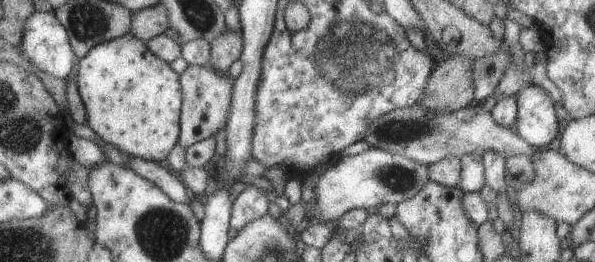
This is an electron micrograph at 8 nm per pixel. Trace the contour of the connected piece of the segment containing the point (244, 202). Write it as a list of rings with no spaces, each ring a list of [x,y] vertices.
[[[250,185],[235,200],[234,210],[232,210],[232,227],[237,232],[242,231],[248,224],[266,216],[268,208],[270,208],[270,200],[266,198],[266,192],[258,186]]]

